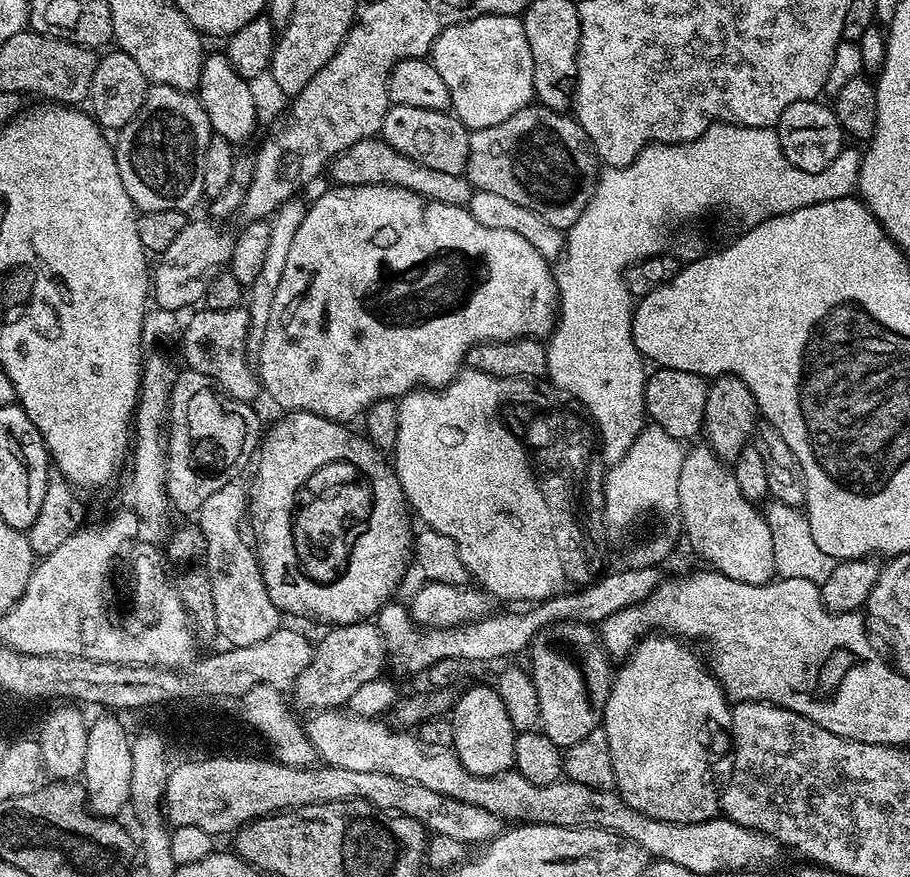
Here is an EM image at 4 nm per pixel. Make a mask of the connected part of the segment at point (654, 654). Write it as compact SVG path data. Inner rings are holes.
M649 634L632 649L630 653L630 658L623 661L624 664L620 668L620 673L615 673L612 676L612 688L608 691L608 697L606 698L606 706L604 707L604 714L602 717L602 727L604 733L606 734L606 742L610 742L610 758L614 762L614 778L616 779L615 791L620 793L620 796L625 800L628 805L630 805L634 810L638 810L642 814L646 814L650 818L658 818L659 820L665 820L671 824L693 824L694 822L706 822L707 820L713 819L720 812L720 792L718 791L718 784L716 788L716 772L712 767L719 762L720 759L727 757L729 755L730 749L732 748L732 710L733 705L730 703L727 696L724 694L724 687L721 686L720 681L717 680L716 676L713 674L711 667L695 652L695 647L689 646L683 639L669 636L667 634Z

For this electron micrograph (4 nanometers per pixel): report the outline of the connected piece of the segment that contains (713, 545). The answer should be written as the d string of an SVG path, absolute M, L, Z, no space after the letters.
M693 443L685 451L682 474L678 478L679 512L680 520L684 523L684 536L688 539L689 546L708 563L705 565L711 566L726 578L734 578L734 582L746 582L747 584L772 583L776 576L773 539L765 513L744 497L731 467L725 461L719 460L712 447L709 447L707 443Z

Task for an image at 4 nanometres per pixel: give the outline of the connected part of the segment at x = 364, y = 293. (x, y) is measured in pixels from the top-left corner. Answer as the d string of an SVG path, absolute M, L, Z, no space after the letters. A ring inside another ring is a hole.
M363 184L362 186L332 186L329 192L320 192L319 195L315 197L315 200L319 204L338 204L338 238L334 234L334 216L332 214L310 214L305 211L303 215L299 217L298 223L296 225L296 233L292 236L291 240L287 241L286 247L288 248L285 252L282 252L282 259L286 262L286 266L308 266L308 268L320 268L320 266L326 266L328 264L334 264L332 258L336 258L336 250L338 250L338 270L288 270L287 267L282 269L282 282L278 282L270 292L270 297L272 296L272 304L267 305L266 315L268 321L266 322L266 328L264 330L263 336L260 338L260 343L258 345L258 351L260 353L255 353L254 360L258 365L258 375L260 377L260 382L265 393L268 392L272 395L272 400L276 404L281 404L284 410L291 410L296 414L311 414L313 416L327 416L329 420L334 420L337 422L352 422L352 420L359 417L361 414L367 412L368 407L374 402L379 400L396 400L397 398L403 398L408 395L409 392L414 392L417 390L439 390L446 385L448 385L455 376L460 375L462 369L465 367L464 359L466 354L474 346L479 344L499 344L502 340L523 340L525 338L544 338L551 333L552 329L556 327L558 323L558 293L556 290L556 278L553 269L548 268L548 264L544 261L544 256L523 236L520 232L515 232L512 228L491 228L488 224L483 224L480 220L475 220L467 211L467 207L461 206L459 204L446 204L444 202L438 202L437 200L428 200L425 196L420 196L416 192L411 192L405 188L399 188L393 184ZM444 216L446 216L446 270L444 270Z

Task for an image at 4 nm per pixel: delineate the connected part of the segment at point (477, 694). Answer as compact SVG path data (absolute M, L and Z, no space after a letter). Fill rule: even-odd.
M491 683L476 684L468 688L456 700L450 719L454 726L452 748L457 758L470 770L470 774L479 776L497 776L509 771L514 765L514 742L517 732L506 715L506 706L498 698Z

